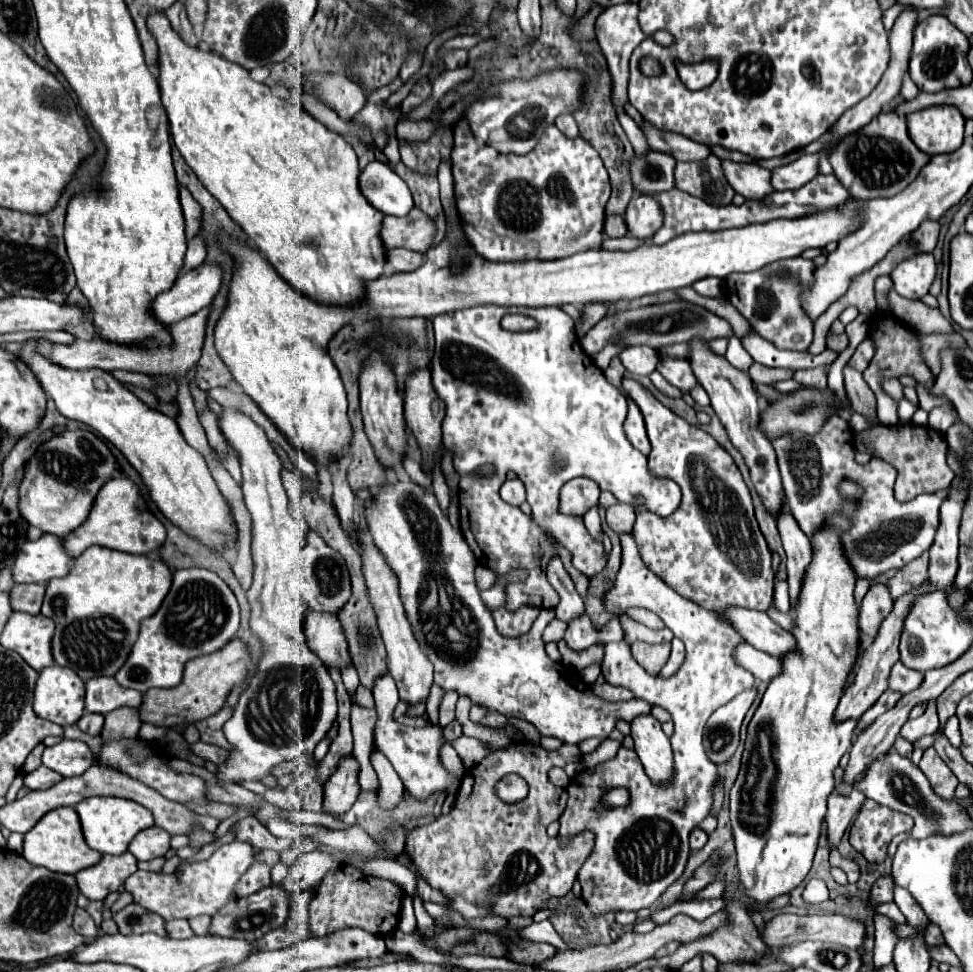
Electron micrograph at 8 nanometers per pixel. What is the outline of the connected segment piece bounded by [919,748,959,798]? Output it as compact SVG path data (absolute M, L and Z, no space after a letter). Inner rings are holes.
M927 748L921 762L921 772L929 778L933 790L943 796L943 798L953 798L953 792L957 788L957 778L955 774L947 768L947 764L937 756L937 752L933 748Z

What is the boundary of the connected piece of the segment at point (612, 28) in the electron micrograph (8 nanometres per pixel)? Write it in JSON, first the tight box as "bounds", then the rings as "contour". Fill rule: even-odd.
{"bounds":[597,4,645,106],"contour":[[[615,4],[605,8],[599,18],[597,18],[597,42],[607,58],[609,64],[609,72],[613,78],[613,102],[617,106],[625,106],[627,102],[627,84],[629,84],[629,58],[631,52],[639,46],[639,42],[645,38],[645,34],[639,28],[637,22],[637,14],[639,14],[639,6],[637,4]]]}

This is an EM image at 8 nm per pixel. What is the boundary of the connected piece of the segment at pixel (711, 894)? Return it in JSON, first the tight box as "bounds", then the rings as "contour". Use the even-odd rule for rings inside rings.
{"bounds":[697,882,725,898],"contour":[[[713,882],[711,886],[707,886],[705,890],[701,890],[699,894],[697,894],[697,898],[721,898],[723,896],[723,888],[725,888],[725,884],[723,882]]]}

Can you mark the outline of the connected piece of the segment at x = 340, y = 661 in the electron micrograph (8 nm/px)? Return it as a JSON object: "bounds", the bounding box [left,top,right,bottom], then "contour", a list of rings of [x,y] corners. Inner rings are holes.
{"bounds":[305,610,351,670],"contour":[[[307,610],[305,616],[305,636],[311,650],[321,658],[327,668],[343,670],[351,664],[349,646],[339,624],[339,618],[331,614],[319,614]]]}

